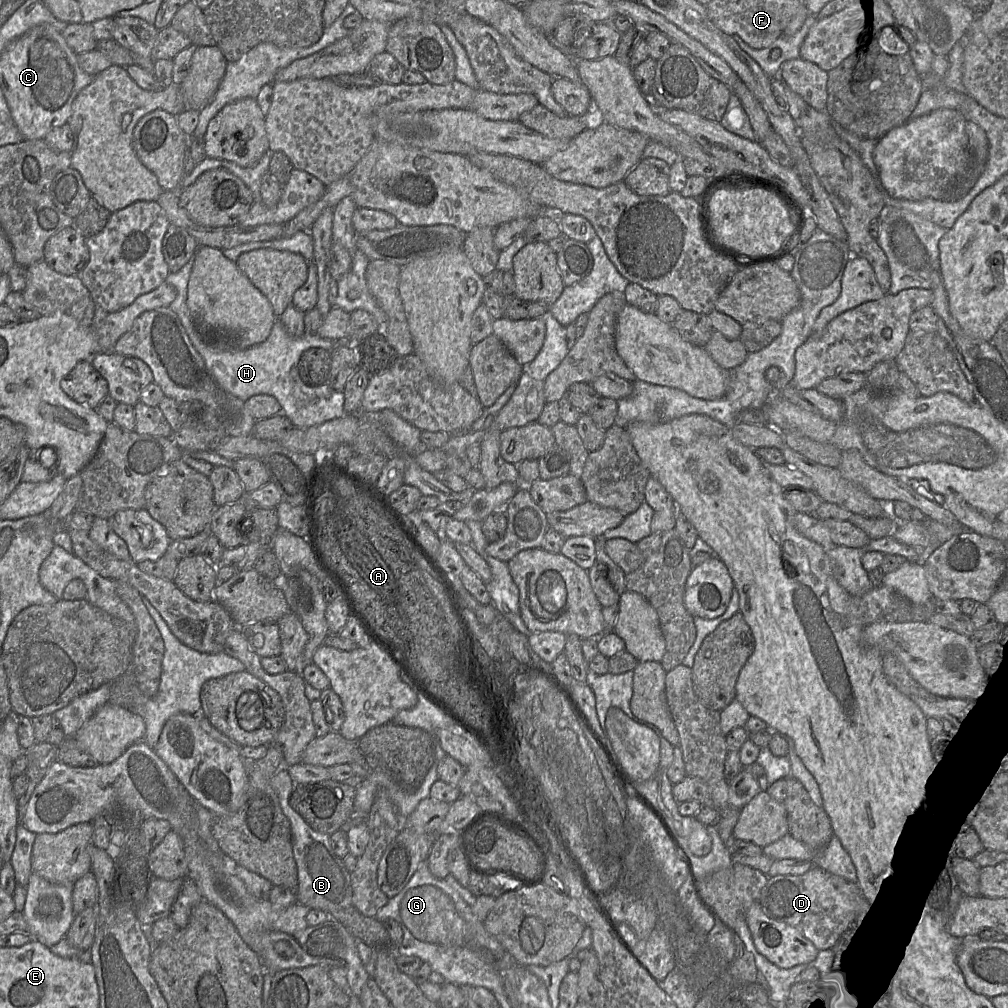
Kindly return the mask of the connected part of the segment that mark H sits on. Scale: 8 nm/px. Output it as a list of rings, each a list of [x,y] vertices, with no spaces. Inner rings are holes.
[[[194,256],[179,271],[168,274],[166,282],[176,290],[176,297],[169,307],[179,317],[189,340],[222,389],[243,401],[259,394],[274,396],[282,407],[282,413],[296,428],[320,425],[345,415],[344,392],[335,391],[328,383],[315,387],[308,386],[302,381],[298,369],[298,363],[304,351],[317,347],[331,352],[337,344],[335,341],[321,338],[313,333],[304,333],[298,337],[291,336],[278,320],[265,341],[248,348],[238,348],[238,345],[232,346],[207,340],[193,321],[186,305],[188,281],[193,265]]]

